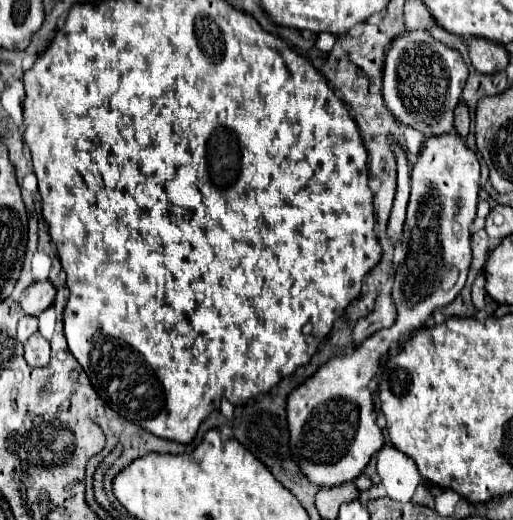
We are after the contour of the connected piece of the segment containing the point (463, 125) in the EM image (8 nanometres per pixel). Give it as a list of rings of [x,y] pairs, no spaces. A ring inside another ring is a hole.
[[[461,100],[459,106],[455,108],[455,128],[457,128],[461,138],[465,138],[469,134],[469,124],[471,124],[469,110],[467,110],[467,104]]]

